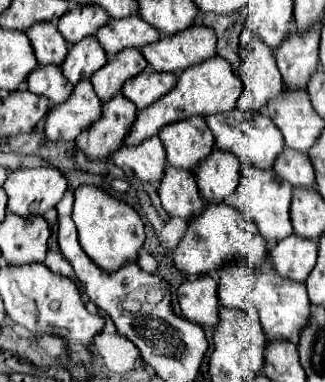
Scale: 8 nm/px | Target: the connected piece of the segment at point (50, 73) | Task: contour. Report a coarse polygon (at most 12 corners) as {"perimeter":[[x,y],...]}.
{"perimeter":[[55,64],[35,66],[27,88],[61,104],[73,84]]}

